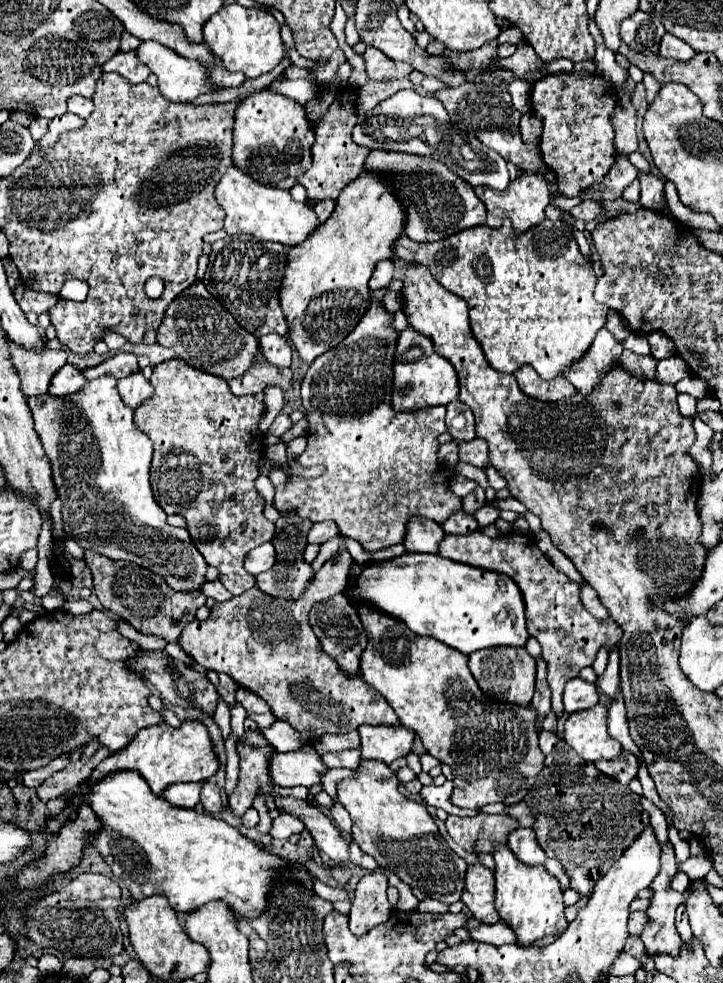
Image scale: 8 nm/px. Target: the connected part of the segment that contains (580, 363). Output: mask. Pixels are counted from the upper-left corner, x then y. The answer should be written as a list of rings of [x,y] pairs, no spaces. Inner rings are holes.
[[[600,329],[588,351],[564,369],[564,377],[582,393],[592,391],[596,379],[606,369],[618,365],[622,353],[622,345],[610,335],[608,329]]]

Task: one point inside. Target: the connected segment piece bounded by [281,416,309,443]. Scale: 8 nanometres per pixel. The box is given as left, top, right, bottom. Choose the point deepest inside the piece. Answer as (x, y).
(301, 428)

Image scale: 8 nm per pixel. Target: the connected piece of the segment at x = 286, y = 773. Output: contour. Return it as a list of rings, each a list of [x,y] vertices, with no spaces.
[[[304,745],[288,753],[276,753],[270,759],[270,775],[274,783],[282,787],[318,785],[326,771],[328,767],[322,763],[322,757],[312,745]]]

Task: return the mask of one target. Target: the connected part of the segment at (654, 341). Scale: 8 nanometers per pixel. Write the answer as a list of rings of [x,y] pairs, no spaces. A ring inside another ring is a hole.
[[[664,333],[662,335],[646,335],[646,337],[648,337],[648,343],[650,343],[650,351],[656,359],[666,359],[666,357],[676,353],[674,343]]]

